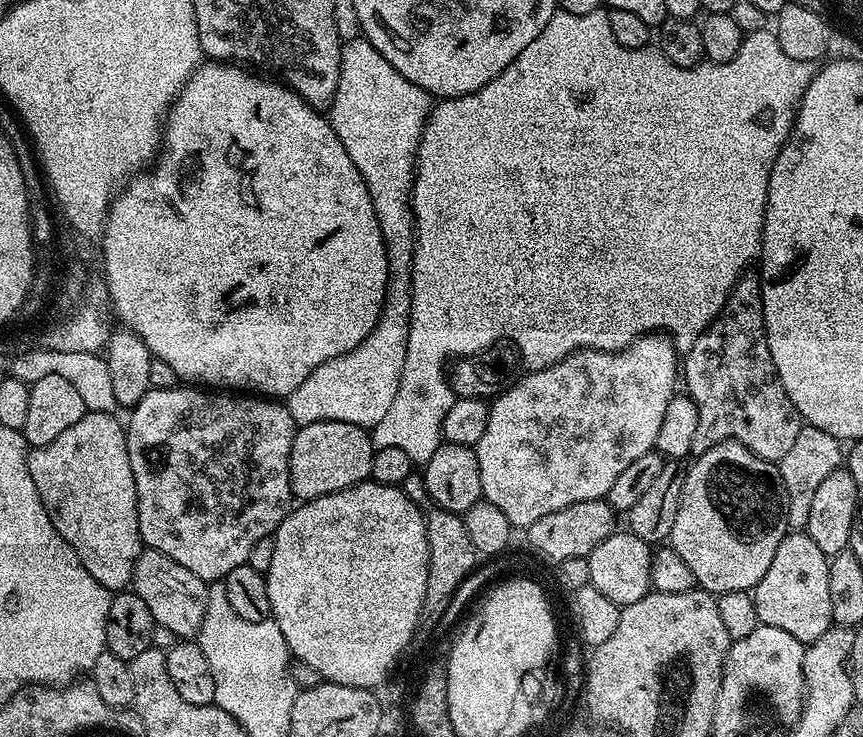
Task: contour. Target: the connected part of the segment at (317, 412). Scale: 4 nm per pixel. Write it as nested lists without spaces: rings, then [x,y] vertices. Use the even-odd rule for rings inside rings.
[[[363,35],[352,40],[343,41],[340,45],[340,73],[338,88],[334,90],[334,98],[326,115],[332,125],[334,134],[338,134],[338,142],[346,146],[346,154],[350,154],[350,162],[358,166],[358,174],[368,184],[370,202],[374,202],[374,214],[378,218],[378,226],[382,230],[382,238],[386,246],[388,259],[388,289],[384,295],[384,309],[380,311],[374,330],[354,350],[342,354],[338,358],[330,358],[330,362],[322,362],[318,370],[298,386],[286,398],[288,413],[294,418],[297,426],[313,424],[323,420],[350,422],[354,426],[368,430],[373,424],[382,422],[383,416],[390,411],[394,403],[394,394],[398,394],[398,382],[402,382],[402,366],[406,366],[406,342],[410,334],[410,318],[412,317],[412,255],[416,245],[416,220],[412,216],[412,179],[416,176],[416,155],[420,139],[424,133],[424,122],[434,107],[433,97],[426,90],[414,86]]]

